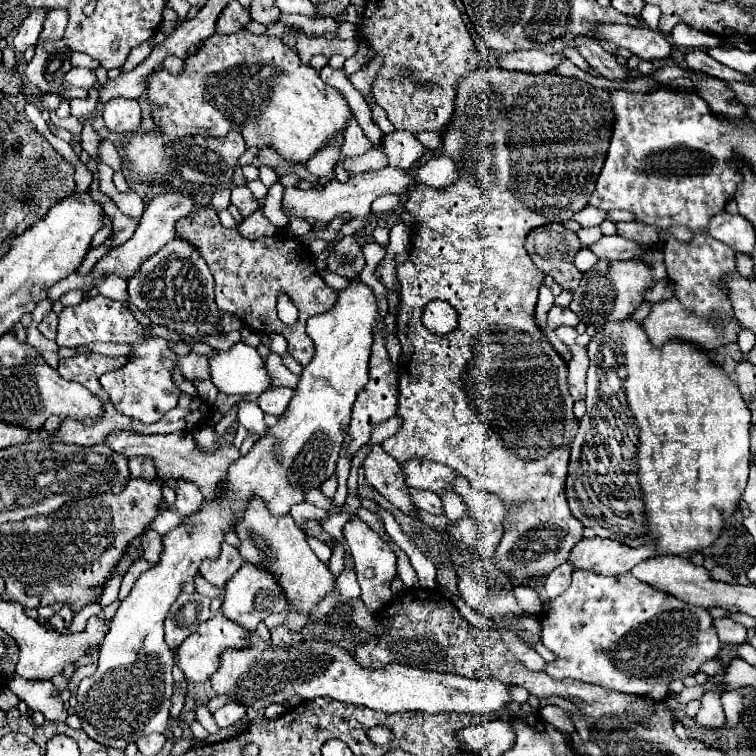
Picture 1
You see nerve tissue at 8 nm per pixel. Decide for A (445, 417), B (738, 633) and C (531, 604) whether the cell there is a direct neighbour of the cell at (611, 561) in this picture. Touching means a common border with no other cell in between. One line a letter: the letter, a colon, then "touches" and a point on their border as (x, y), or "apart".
A: touches (572, 548)
B: apart
C: apart

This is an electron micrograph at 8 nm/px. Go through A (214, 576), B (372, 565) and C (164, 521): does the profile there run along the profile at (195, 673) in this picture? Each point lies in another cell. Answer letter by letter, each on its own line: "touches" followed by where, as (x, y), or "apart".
A: apart
B: apart
C: apart

